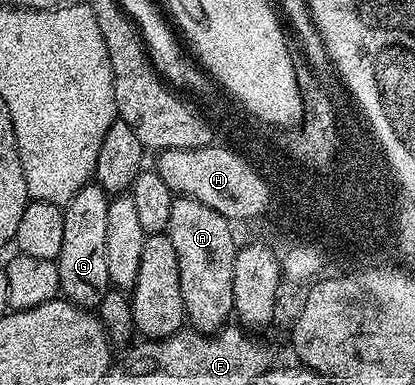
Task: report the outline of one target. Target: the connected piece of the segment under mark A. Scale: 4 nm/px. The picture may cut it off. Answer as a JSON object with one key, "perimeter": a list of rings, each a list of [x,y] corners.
{"perimeter":[[[174,197],[167,231],[175,256],[179,256],[179,288],[183,292],[188,325],[200,334],[214,335],[233,314],[235,256],[239,245],[233,239],[230,219],[194,198]]]}

